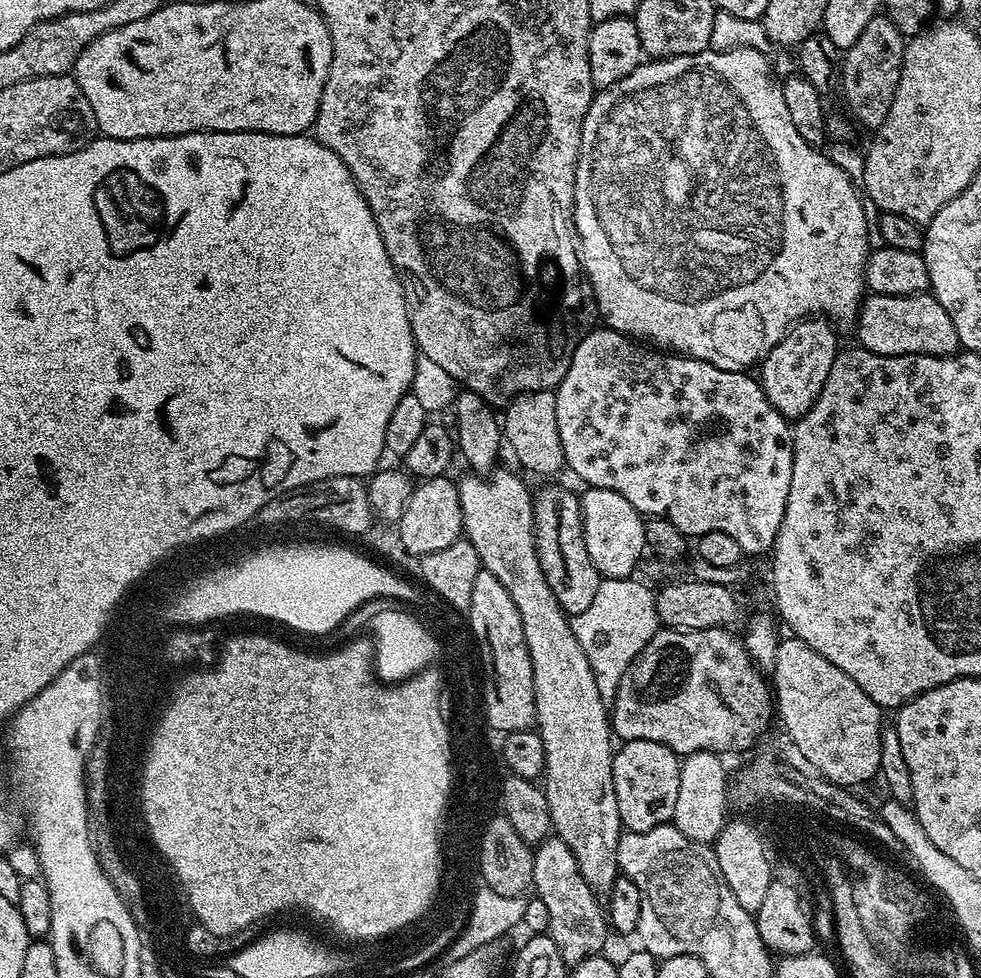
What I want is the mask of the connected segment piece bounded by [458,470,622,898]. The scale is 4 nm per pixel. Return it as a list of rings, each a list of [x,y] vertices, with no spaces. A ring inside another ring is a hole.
[[[493,471],[487,478],[480,474],[468,474],[464,481],[462,479],[459,481],[462,522],[464,523],[463,535],[472,543],[474,550],[478,550],[478,558],[480,559],[483,571],[494,574],[494,578],[498,578],[498,582],[502,582],[502,586],[506,586],[510,598],[514,598],[514,606],[518,606],[518,614],[522,618],[522,634],[526,638],[526,646],[528,647],[530,662],[532,663],[534,698],[536,699],[535,727],[538,729],[544,743],[544,757],[546,758],[546,766],[544,767],[542,777],[542,789],[546,796],[546,802],[549,803],[552,832],[562,842],[566,842],[566,846],[570,846],[574,858],[578,858],[578,866],[582,870],[582,878],[586,878],[590,890],[594,890],[597,897],[604,898],[607,897],[608,891],[614,886],[618,875],[616,855],[618,854],[618,842],[622,835],[622,825],[620,823],[620,815],[618,814],[618,798],[614,798],[614,778],[612,777],[612,758],[614,755],[614,743],[612,744],[612,740],[614,741],[614,733],[610,727],[610,712],[606,707],[606,702],[598,694],[598,682],[594,682],[594,670],[590,670],[590,662],[586,658],[582,646],[578,646],[578,638],[574,638],[571,619],[558,602],[558,598],[554,598],[554,590],[550,590],[550,582],[546,582],[546,574],[542,574],[542,566],[538,562],[538,554],[536,553],[536,527],[534,526],[534,514],[532,513],[532,505],[534,503],[533,493],[528,493],[527,486],[514,473],[500,471]]]

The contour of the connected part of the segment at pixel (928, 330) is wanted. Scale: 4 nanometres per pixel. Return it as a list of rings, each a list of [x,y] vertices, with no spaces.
[[[931,294],[912,296],[869,295],[861,303],[860,311],[854,321],[859,347],[883,356],[950,356],[961,351],[958,330],[954,330],[954,322],[950,322],[950,314],[942,310],[942,306]]]

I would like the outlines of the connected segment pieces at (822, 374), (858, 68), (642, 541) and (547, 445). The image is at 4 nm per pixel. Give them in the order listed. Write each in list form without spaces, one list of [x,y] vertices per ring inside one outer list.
[[[805,318],[792,325],[792,329],[768,351],[759,365],[758,379],[766,398],[785,420],[795,422],[814,406],[838,351],[836,332],[824,318]]]
[[[878,14],[870,18],[866,30],[858,34],[858,42],[854,42],[854,46],[843,53],[842,93],[848,103],[847,115],[859,127],[861,124],[864,128],[875,130],[882,126],[882,122],[886,122],[886,114],[890,114],[890,102],[894,102],[894,94],[902,78],[905,47],[906,38],[896,29],[894,22],[890,22],[887,15]]]
[[[585,487],[583,491],[579,493],[580,513],[586,554],[590,554],[590,562],[594,562],[601,577],[610,580],[631,577],[644,552],[646,556],[645,517],[634,506],[630,506],[630,502],[622,498],[622,494],[614,494],[614,490]]]
[[[523,392],[502,412],[502,436],[512,447],[516,460],[528,472],[536,476],[552,476],[565,467],[562,438],[558,438],[558,410],[556,393]]]

